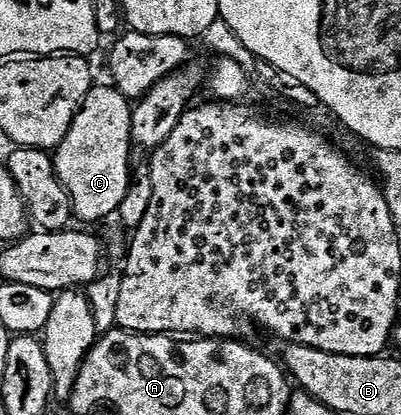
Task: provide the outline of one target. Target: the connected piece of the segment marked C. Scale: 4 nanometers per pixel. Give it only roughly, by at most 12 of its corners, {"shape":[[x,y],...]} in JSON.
{"shape":[[92,87],[53,159],[76,217],[133,181],[132,101]]}

